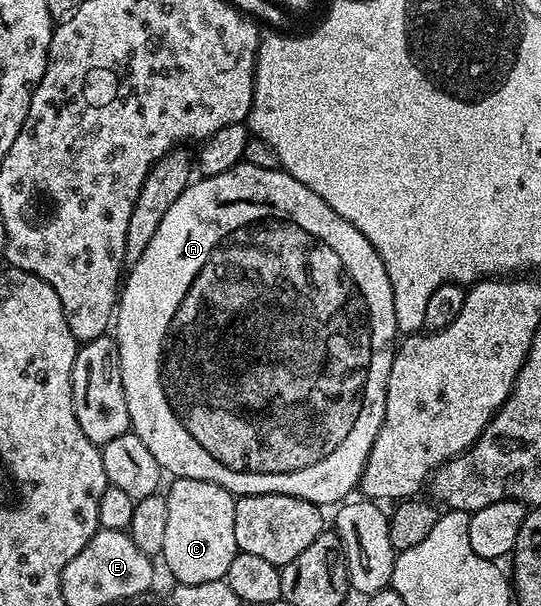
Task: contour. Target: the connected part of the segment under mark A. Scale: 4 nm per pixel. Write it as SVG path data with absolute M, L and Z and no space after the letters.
M240 162L229 172L221 172L221 176L212 178L200 177L192 181L190 186L173 200L169 212L165 212L165 217L161 219L161 224L157 232L153 232L153 240L149 240L149 248L126 271L125 281L122 283L117 309L113 315L113 337L115 343L119 345L119 355L121 356L121 384L125 388L125 404L129 404L129 420L131 430L141 440L145 440L145 448L153 452L153 460L164 471L167 470L175 478L192 478L193 480L209 480L221 488L225 488L229 493L242 496L245 494L284 494L285 496L297 496L301 500L309 500L320 508L327 508L330 502L339 504L348 497L350 490L354 491L359 484L359 477L365 468L365 460L369 456L369 448L373 448L373 440L377 440L377 432L381 428L381 420L385 420L385 392L389 384L389 368L395 359L397 349L397 316L393 312L393 290L389 284L389 276L385 272L385 266L381 256L377 256L377 250L345 216L337 216L313 188L305 188L301 180L289 176L281 168L270 170L269 168L257 168L248 162Z

